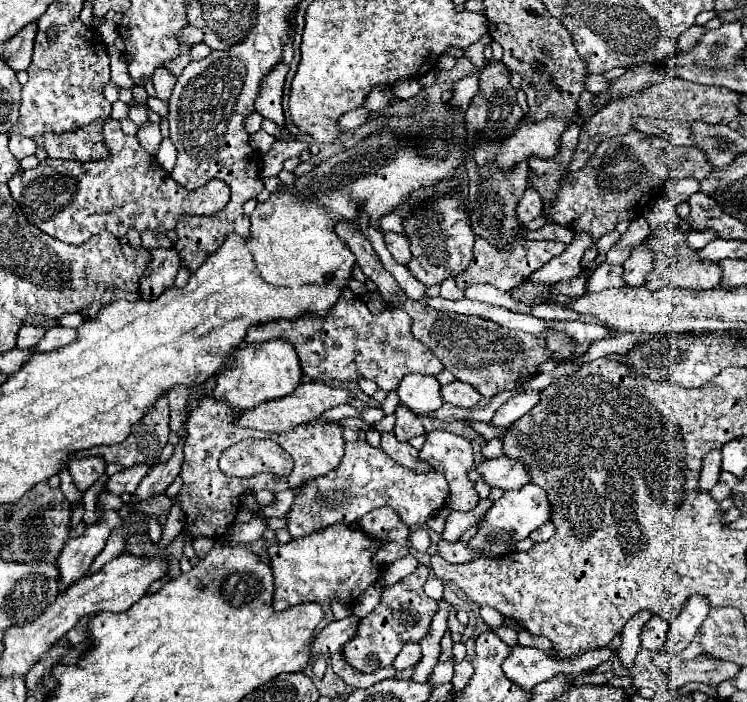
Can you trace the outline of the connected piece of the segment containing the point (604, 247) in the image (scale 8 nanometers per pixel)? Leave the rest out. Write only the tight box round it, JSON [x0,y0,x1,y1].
[597,232,621,252]

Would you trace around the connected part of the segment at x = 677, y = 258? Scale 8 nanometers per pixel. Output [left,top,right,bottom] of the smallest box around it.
[641,222,721,290]

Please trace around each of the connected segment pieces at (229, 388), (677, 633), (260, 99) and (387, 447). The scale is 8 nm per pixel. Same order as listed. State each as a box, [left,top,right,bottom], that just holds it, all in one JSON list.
[[213,340,303,410],[663,596,709,654],[255,62,289,128],[381,432,433,474]]

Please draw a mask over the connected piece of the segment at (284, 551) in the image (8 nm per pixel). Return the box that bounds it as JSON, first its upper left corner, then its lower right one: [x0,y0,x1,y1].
[269,524,381,610]

